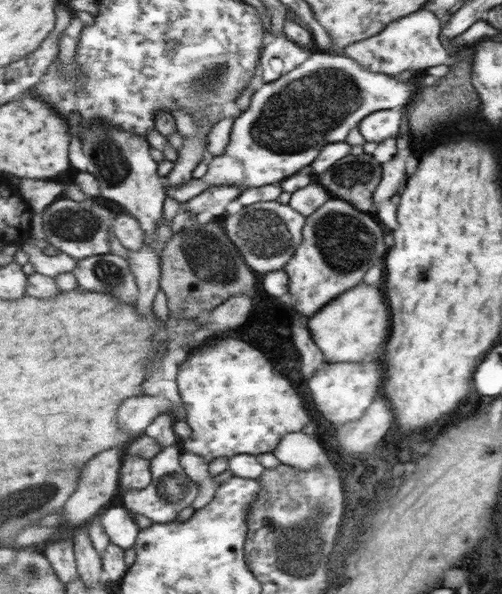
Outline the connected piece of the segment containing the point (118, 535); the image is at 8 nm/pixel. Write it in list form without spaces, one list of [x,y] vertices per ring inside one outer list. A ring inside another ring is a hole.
[[[110,506],[103,513],[101,523],[111,538],[111,544],[117,544],[125,550],[134,548],[141,530],[133,512],[127,510],[124,506]]]

